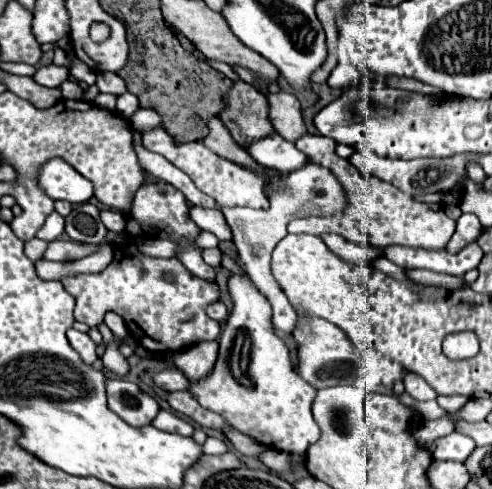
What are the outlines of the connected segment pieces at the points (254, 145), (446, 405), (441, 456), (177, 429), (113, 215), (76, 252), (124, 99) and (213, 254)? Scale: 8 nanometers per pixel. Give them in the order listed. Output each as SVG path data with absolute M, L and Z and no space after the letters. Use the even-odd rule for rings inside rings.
M270 134L266 138L254 140L246 146L246 152L262 166L282 170L286 174L296 172L306 166L306 156L280 134Z
M438 396L438 404L446 412L458 412L466 402L468 402L466 396Z
M452 432L450 436L438 438L430 450L436 460L466 462L466 458L470 456L470 452L474 452L474 448L476 448L476 444L474 444L474 440L470 440L470 436Z
M160 410L158 412L158 416L154 418L152 426L158 428L158 430L166 430L166 432L172 432L172 434L180 434L180 436L192 436L192 432L194 432L192 424L188 424L186 420L178 418L176 414L166 412L166 410Z
M102 210L102 212L100 212L100 220L102 220L102 224L104 224L110 232L114 232L118 238L120 238L122 232L126 230L126 216L120 214L120 212Z
M54 240L48 244L46 252L44 252L44 260L68 260L68 258L84 258L88 254L92 254L94 250L98 250L100 246L90 246L90 244L76 244L72 240L62 242L62 240Z
M124 92L124 94L118 96L118 100L116 100L116 110L118 110L122 116L128 116L128 118L130 118L138 108L140 108L138 98L136 98L134 94L130 94L130 92Z
M220 248L202 250L202 258L204 258L204 262L210 264L212 268L218 268L218 266L220 266L220 258L222 258L222 252L220 252Z

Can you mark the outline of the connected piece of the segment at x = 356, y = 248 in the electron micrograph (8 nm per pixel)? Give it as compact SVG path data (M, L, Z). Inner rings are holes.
M322 234L320 236L328 248L340 256L342 260L346 262L352 262L352 264L364 264L364 262L370 262L378 256L382 256L382 250L380 248L368 248L368 246L362 246L362 244L354 244L338 234Z

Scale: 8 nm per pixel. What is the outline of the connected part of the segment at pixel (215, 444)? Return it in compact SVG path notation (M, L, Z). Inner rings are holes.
M208 438L208 440L204 442L204 446L202 446L202 452L204 452L204 454L224 454L224 450L228 450L228 448L226 448L226 444L224 444L222 440L218 440L218 438Z

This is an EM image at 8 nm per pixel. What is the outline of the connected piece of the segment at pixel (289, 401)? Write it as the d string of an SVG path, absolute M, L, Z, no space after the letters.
M246 272L232 276L228 288L234 310L220 334L218 360L210 376L190 382L188 392L202 408L220 414L232 428L260 444L288 454L306 454L308 446L320 438L320 428L312 418L316 388L292 368L288 348L272 330L270 302L254 288Z

